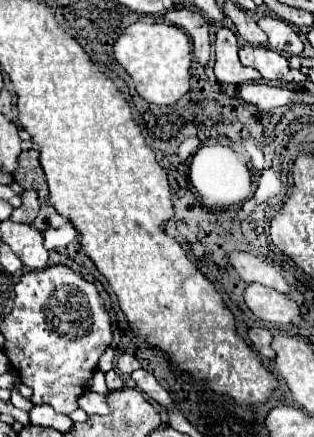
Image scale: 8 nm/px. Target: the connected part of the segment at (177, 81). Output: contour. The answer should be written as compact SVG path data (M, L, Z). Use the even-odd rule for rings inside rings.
M134 22L122 30L114 42L116 62L130 74L134 80L136 92L150 104L166 106L180 100L190 84L190 38L176 26L168 24L146 24Z

